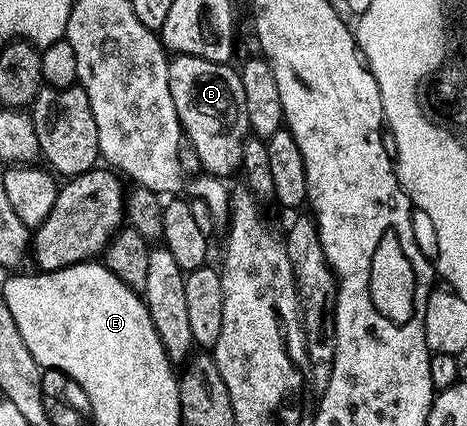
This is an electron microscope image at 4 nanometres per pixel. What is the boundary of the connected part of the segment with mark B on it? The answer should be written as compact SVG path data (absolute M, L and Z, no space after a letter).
M180 53L172 56L167 62L167 70L169 71L169 95L173 95L173 107L177 111L177 119L182 136L189 142L193 143L197 156L202 165L202 172L210 173L212 177L230 178L230 173L238 174L243 163L243 148L247 142L247 138L251 133L249 127L249 115L245 115L245 87L241 87L241 79L239 78L239 69L222 61L210 61L204 57L194 57L193 55L185 55Z

